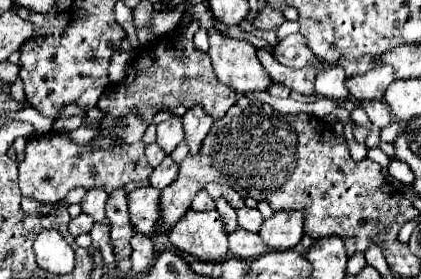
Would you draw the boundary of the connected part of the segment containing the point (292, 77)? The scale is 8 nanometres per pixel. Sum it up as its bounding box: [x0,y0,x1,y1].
[257,49,321,95]

